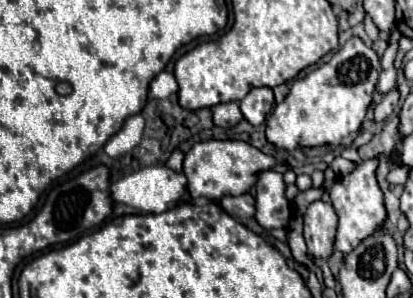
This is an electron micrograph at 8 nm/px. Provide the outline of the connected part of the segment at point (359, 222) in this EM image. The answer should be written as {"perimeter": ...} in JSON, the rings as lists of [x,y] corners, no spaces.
{"perimeter":[[[376,161],[360,163],[352,173],[336,179],[336,183],[330,191],[332,205],[338,213],[338,231],[336,231],[336,243],[334,243],[336,251],[350,253],[362,239],[372,235],[382,225],[382,221],[386,219],[384,195],[378,189],[374,171],[376,171]]]}

